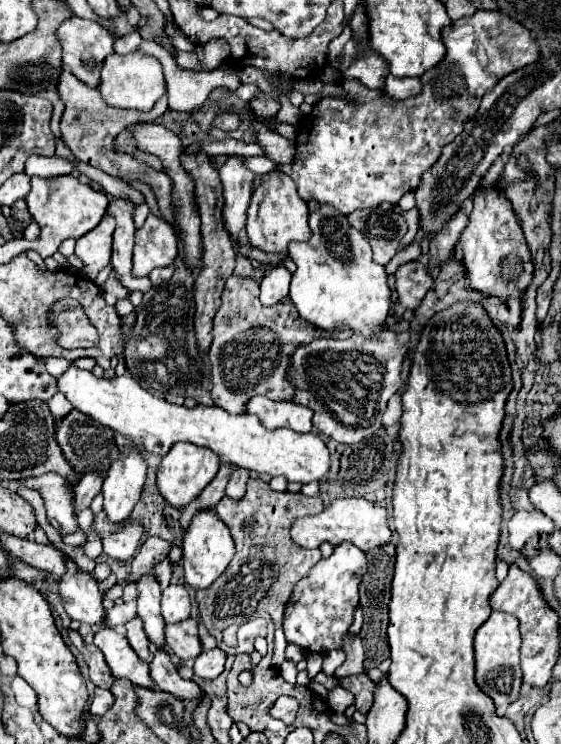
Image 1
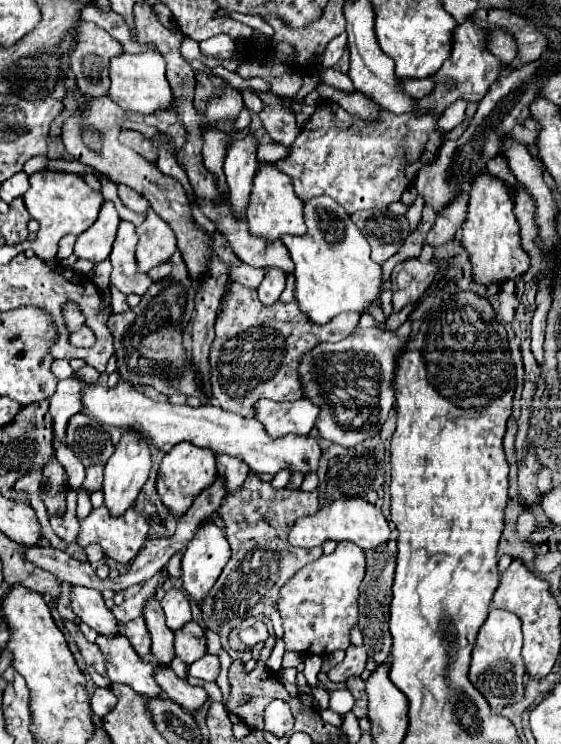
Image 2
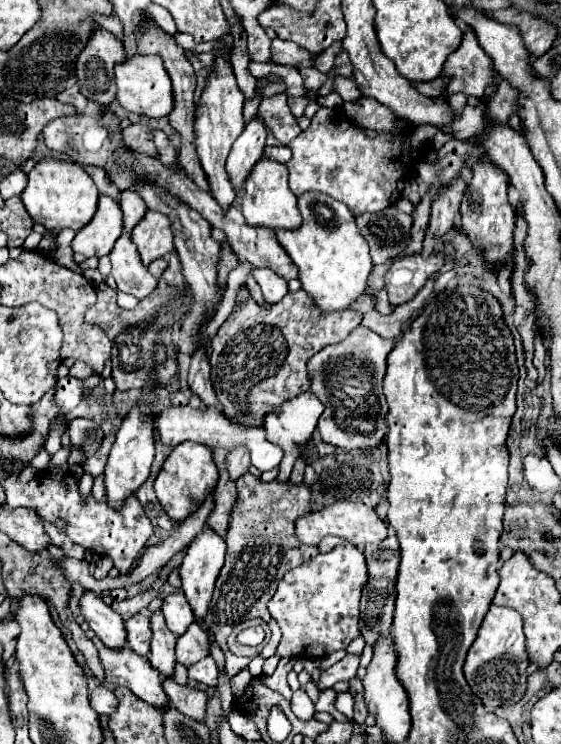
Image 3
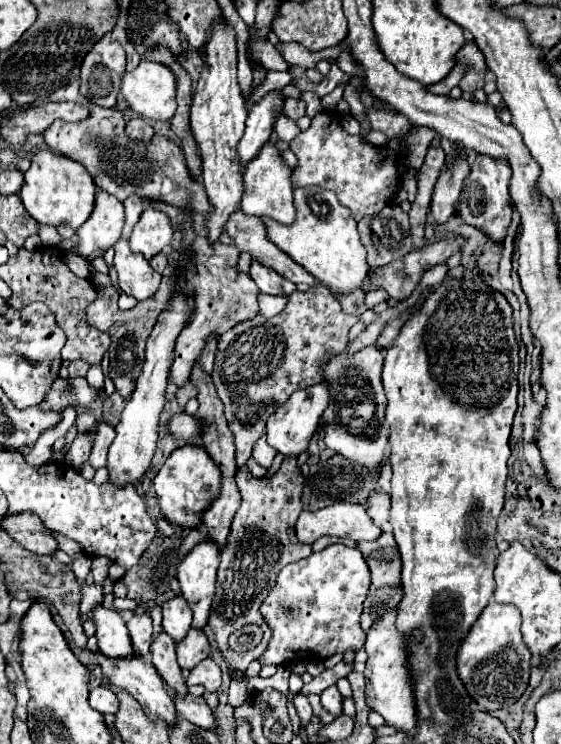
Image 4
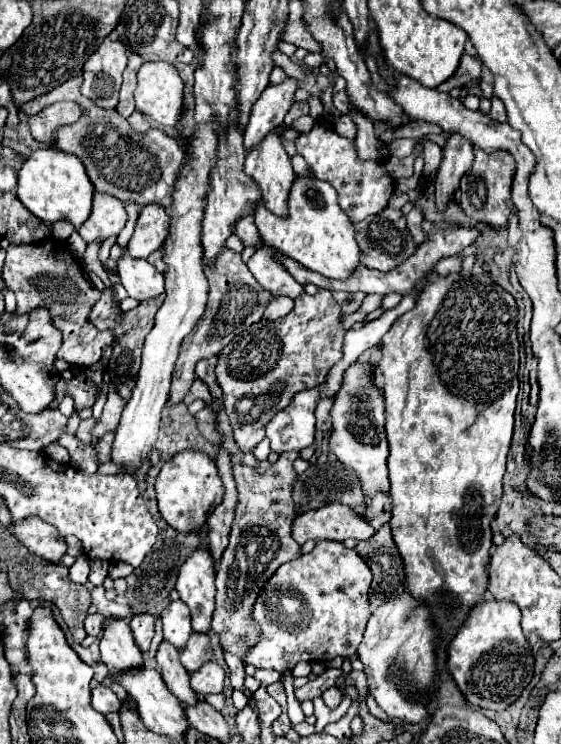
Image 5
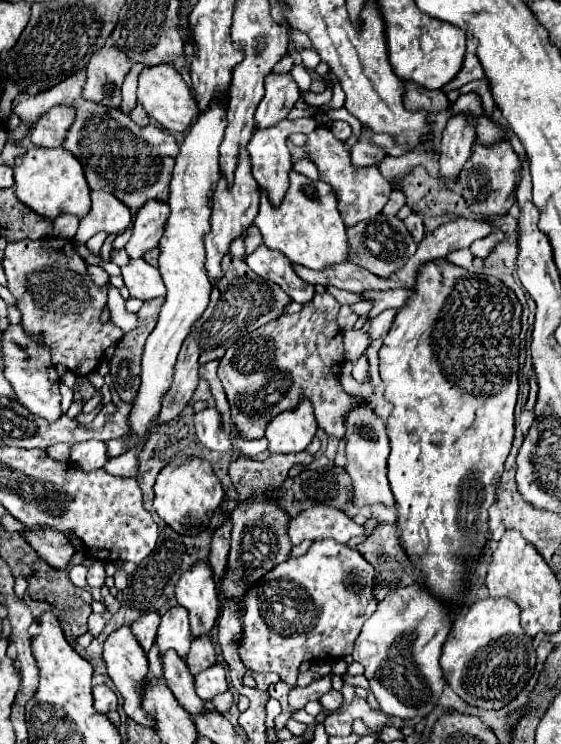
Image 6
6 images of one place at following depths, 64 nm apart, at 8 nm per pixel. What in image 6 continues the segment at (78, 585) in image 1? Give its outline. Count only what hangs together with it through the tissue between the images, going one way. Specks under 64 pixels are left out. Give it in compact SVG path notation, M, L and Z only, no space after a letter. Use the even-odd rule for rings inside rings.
M122 626L120 630L112 632L108 636L108 640L104 642L104 662L108 666L108 676L110 680L114 682L118 694L122 694L124 698L124 712L130 720L146 726L146 728L154 728L156 722L154 722L154 714L146 712L142 708L142 698L144 698L144 690L146 690L146 682L148 682L148 658L146 658L146 652L138 646L138 640L134 638L132 630L128 626Z

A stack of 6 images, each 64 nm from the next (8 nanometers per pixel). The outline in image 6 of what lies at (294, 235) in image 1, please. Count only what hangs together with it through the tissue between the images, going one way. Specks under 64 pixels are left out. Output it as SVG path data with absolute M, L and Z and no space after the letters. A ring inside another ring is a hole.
M298 118L298 120L282 120L270 128L258 128L254 130L254 136L248 144L248 154L250 154L250 162L252 162L252 174L254 180L268 192L268 198L274 206L278 206L282 202L282 196L288 190L288 172L292 168L292 160L290 160L290 152L288 152L288 136L294 132L304 132L310 134L314 128L318 126L318 122L314 118Z

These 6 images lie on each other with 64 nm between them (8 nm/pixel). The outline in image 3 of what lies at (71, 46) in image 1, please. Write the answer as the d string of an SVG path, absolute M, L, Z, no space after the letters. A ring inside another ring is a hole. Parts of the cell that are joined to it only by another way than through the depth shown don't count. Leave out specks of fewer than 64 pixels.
M98 28L78 56L76 76L80 92L102 106L110 106L114 102L116 86L114 86L114 66L126 60L122 42L108 30Z

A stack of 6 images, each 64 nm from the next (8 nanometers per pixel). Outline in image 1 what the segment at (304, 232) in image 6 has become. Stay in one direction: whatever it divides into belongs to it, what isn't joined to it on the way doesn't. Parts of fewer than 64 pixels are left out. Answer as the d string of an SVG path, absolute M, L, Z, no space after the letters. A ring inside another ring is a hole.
M318 204L308 214L308 224L312 230L312 236L306 242L290 242L290 258L298 266L298 270L292 276L290 284L290 298L294 300L294 306L298 308L300 316L306 318L308 322L320 326L320 328L340 328L342 332L354 332L354 334L376 334L382 332L382 324L386 322L386 316L390 312L390 296L392 290L388 288L386 272L384 266L376 264L372 260L372 248L364 240L364 236L350 226L348 218L334 210L330 204Z

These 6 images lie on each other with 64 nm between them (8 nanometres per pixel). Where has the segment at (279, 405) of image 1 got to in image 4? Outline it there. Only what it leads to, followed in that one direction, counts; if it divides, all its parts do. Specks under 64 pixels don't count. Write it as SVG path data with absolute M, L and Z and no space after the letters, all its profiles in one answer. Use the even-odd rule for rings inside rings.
M328 380L316 386L310 386L306 390L298 390L294 392L288 402L284 402L270 418L268 418L268 426L266 426L266 434L268 434L268 444L272 448L276 448L280 454L284 456L298 456L300 452L304 452L312 440L312 434L318 428L318 418L320 414L326 410L330 402L330 386Z

